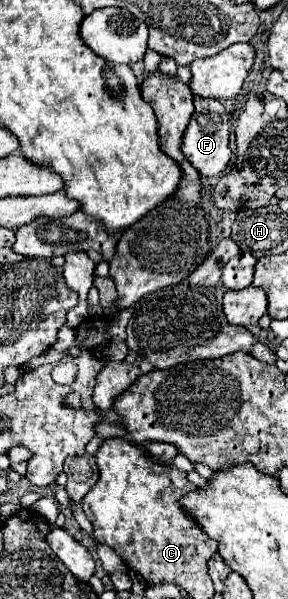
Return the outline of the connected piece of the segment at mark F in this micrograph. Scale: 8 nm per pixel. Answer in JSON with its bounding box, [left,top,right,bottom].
[182,97,230,177]

